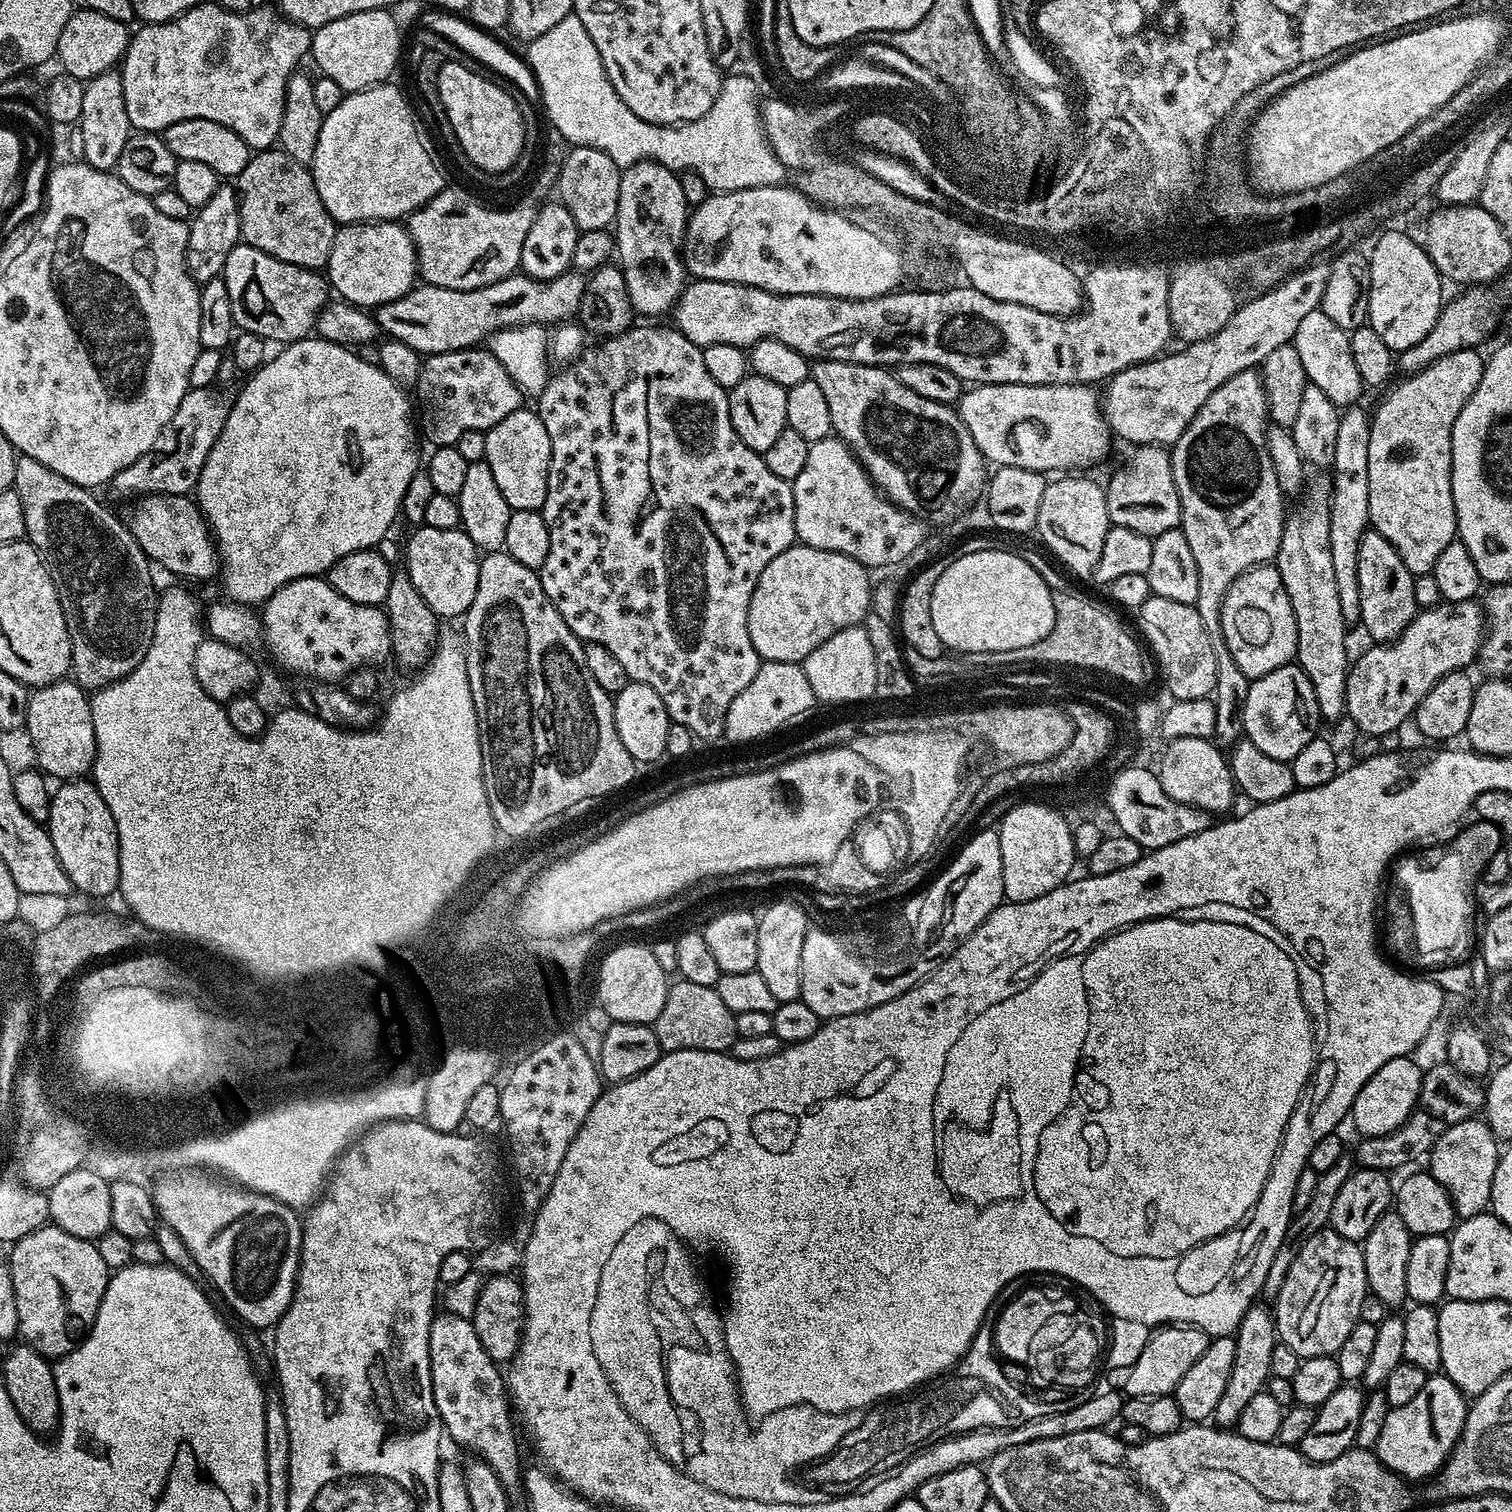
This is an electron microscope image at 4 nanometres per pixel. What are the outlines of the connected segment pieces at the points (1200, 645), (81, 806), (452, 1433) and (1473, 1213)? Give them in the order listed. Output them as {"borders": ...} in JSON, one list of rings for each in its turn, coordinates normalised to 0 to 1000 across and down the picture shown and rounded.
{"borders":[[[[759,394],[753,403],[753,420],[759,423],[762,428],[766,444],[770,446],[769,454],[779,463],[795,463],[802,460],[806,440],[804,440],[803,429],[800,427],[800,419],[792,409],[790,399],[776,398],[774,396]]],[[[60,515],[46,516],[39,519],[34,524],[34,532],[30,543],[32,554],[36,557],[38,567],[41,570],[41,575],[46,581],[48,587],[55,592],[70,593],[80,585],[79,581],[79,555],[75,544],[75,538],[73,538],[73,533],[67,530],[67,525],[65,525],[63,518]]],[[[292,867],[284,877],[284,914],[287,919],[287,930],[290,930],[290,935],[294,941],[294,946],[297,953],[305,955],[307,958],[313,958],[314,962],[329,975],[329,980],[336,987],[337,990],[343,990],[345,987],[345,970],[344,962],[341,956],[341,947],[339,945],[340,937],[337,933],[337,927],[334,911],[331,905],[319,893],[319,888],[316,888],[316,882],[313,882],[313,877],[309,870],[304,870],[302,868]]],[[[978,738],[968,740],[955,747],[950,753],[944,763],[944,774],[959,790],[965,806],[976,805],[978,802],[985,800],[987,780],[991,764],[992,758],[989,752],[985,748],[983,741]]]]}

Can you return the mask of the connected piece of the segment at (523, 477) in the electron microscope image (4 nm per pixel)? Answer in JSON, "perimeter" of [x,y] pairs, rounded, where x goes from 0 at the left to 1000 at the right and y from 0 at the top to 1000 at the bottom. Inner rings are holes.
{"perimeter":[[[345,269],[335,276],[332,276],[329,282],[320,286],[321,290],[321,300],[320,305],[324,308],[327,316],[329,319],[329,324],[332,324],[332,329],[339,338],[357,337],[361,332],[362,323],[362,312],[365,302],[364,287],[361,287],[361,282],[358,282],[356,272]]]}

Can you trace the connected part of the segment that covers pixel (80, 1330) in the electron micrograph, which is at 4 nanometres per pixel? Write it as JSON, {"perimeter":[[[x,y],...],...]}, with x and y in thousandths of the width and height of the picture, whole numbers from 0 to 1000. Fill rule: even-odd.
{"perimeter":[[[34,808],[17,816],[17,819],[10,821],[7,827],[9,856],[12,860],[13,883],[17,888],[22,890],[22,893],[32,898],[39,898],[48,894],[61,878],[65,864],[70,856],[73,839],[70,835],[67,835],[67,829],[65,829],[62,821],[49,819],[49,816],[44,816],[44,813],[38,812]]]}

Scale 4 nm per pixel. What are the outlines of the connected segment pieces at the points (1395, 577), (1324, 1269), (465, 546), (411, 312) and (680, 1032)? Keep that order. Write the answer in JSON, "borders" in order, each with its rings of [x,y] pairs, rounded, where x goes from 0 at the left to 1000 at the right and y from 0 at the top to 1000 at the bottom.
{"borders":[[[[909,351],[902,353],[901,358],[898,358],[898,398],[899,399],[899,412],[905,417],[905,424],[917,426],[923,423],[933,414],[937,408],[938,400],[935,396],[937,382],[930,377],[930,372],[925,369],[925,364],[914,356]]],[[[880,811],[869,816],[858,827],[851,848],[843,860],[843,872],[846,888],[863,897],[883,897],[890,888],[893,880],[899,873],[901,858],[905,857],[901,825],[897,821],[888,819]]],[[[278,348],[273,352],[275,353],[270,357],[270,366],[269,364],[269,375],[271,385],[275,388],[276,393],[279,393],[282,401],[284,401],[284,403],[287,403],[290,409],[306,408],[311,398],[313,398],[313,393],[316,393],[318,366],[304,349],[287,351]]],[[[376,179],[369,184],[363,185],[354,185],[352,183],[339,181],[324,189],[319,189],[313,192],[295,192],[292,189],[278,187],[266,197],[252,201],[248,204],[247,208],[255,223],[269,226],[269,229],[271,229],[275,233],[286,235],[290,233],[313,230],[322,226],[325,220],[332,220],[334,217],[342,217],[343,214],[367,216],[371,213],[378,212],[384,206],[386,186],[387,183],[384,181]]],[[[450,647],[442,653],[440,663],[438,665],[438,671],[435,671],[433,679],[439,696],[448,694],[481,696],[487,686],[487,670],[480,668],[478,660],[475,660],[473,653],[462,652],[461,650]]]]}

